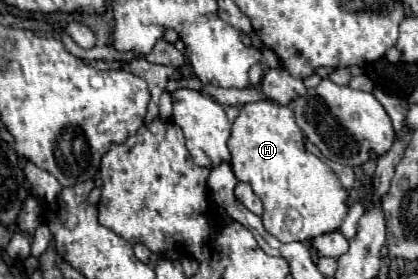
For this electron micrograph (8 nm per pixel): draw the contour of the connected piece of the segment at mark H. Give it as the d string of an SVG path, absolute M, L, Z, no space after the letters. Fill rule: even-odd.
M273 101L243 105L233 121L227 147L237 181L249 183L263 201L263 225L281 243L305 243L341 227L349 211L349 193L333 169L305 149L291 107Z

